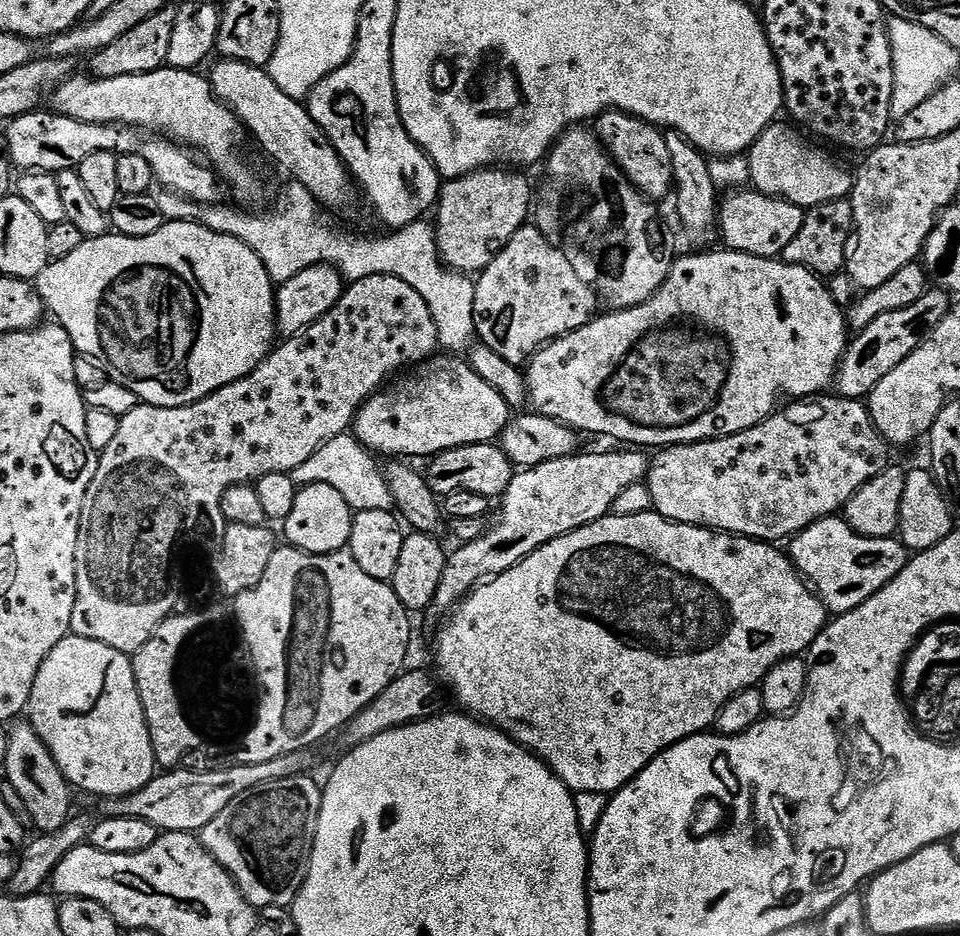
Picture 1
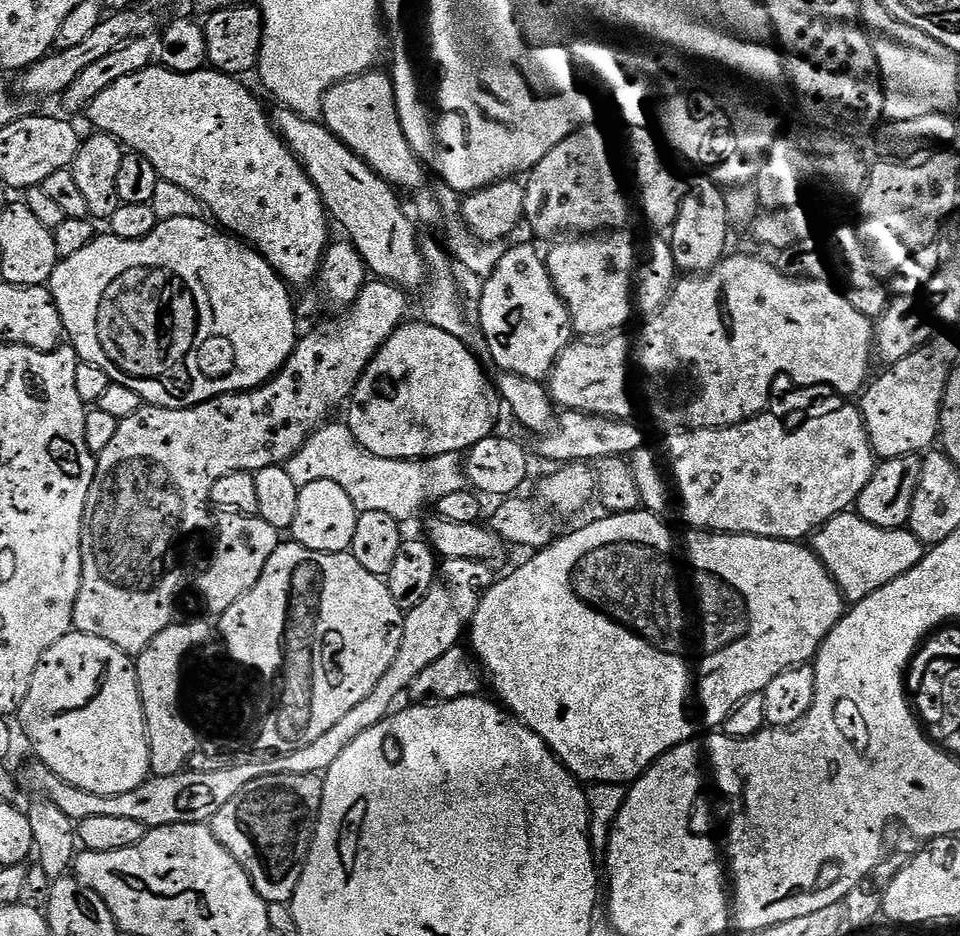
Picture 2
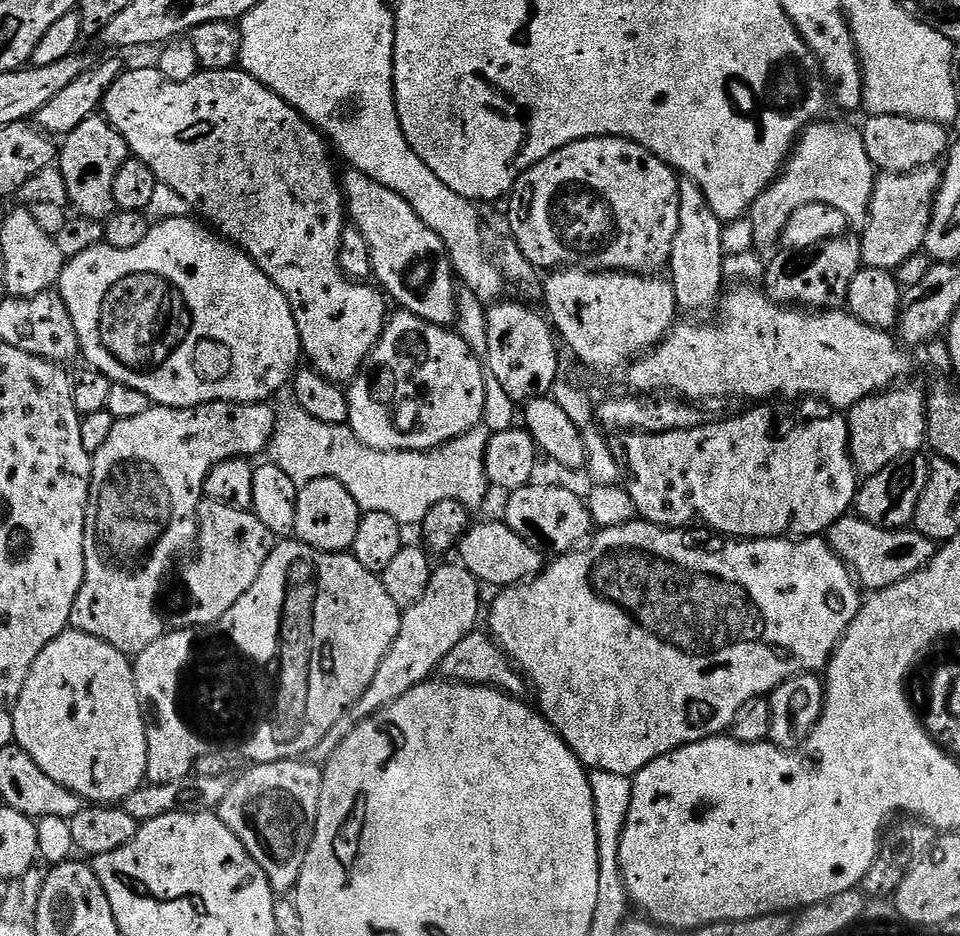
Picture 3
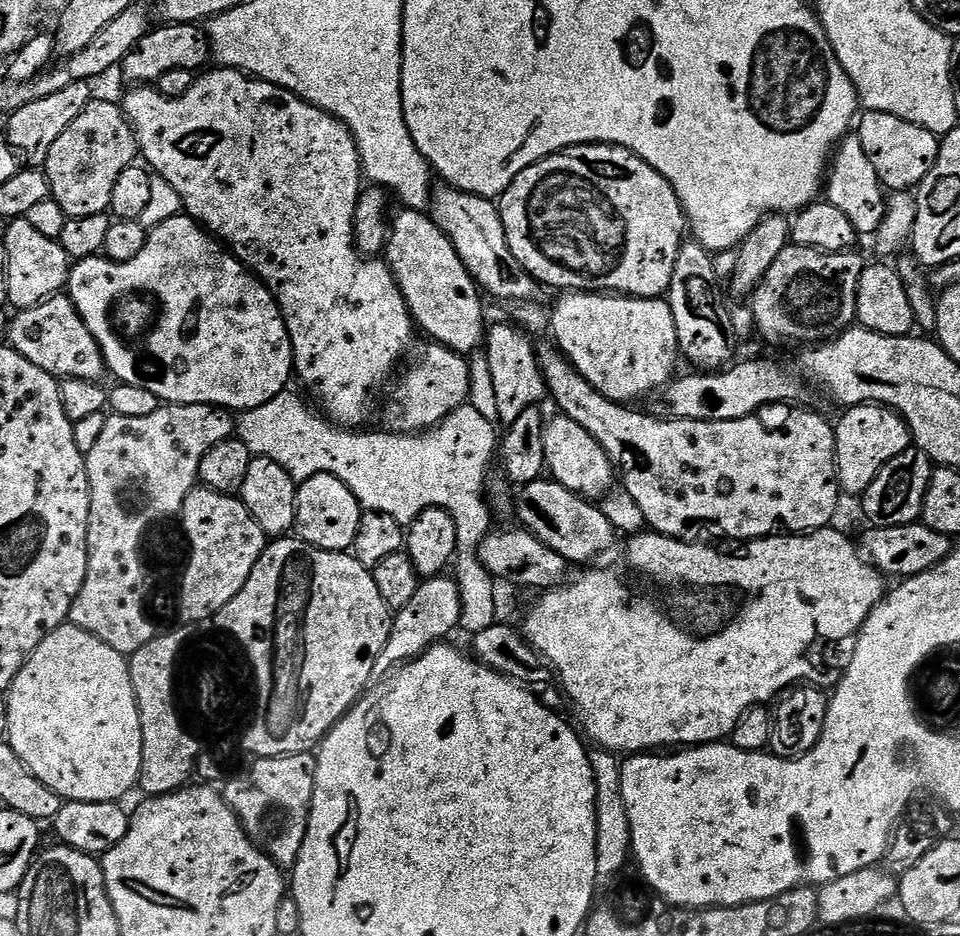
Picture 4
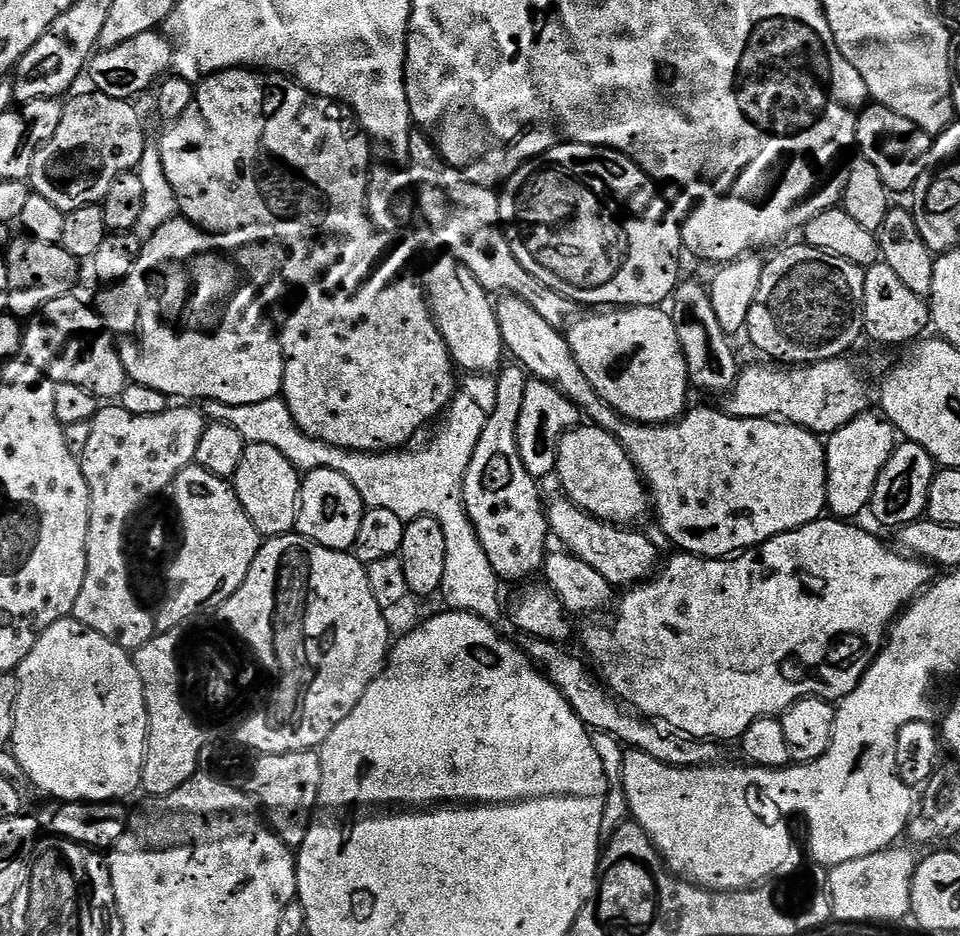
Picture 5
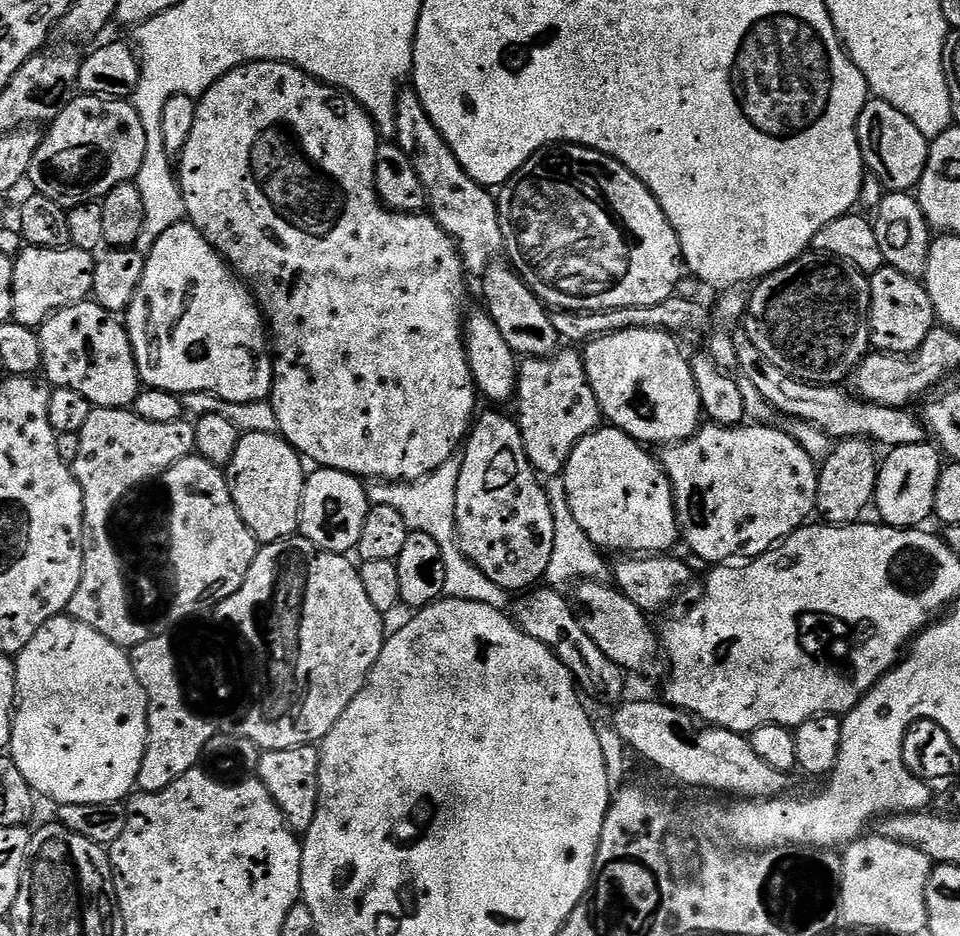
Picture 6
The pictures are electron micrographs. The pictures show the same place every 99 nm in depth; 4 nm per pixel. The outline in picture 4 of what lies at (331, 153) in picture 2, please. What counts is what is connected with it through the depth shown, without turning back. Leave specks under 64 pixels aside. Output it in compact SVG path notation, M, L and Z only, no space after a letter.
M400 210L397 216L395 213L391 217L386 263L406 298L417 329L423 335L425 332L435 343L444 344L450 350L461 354L472 354L485 343L484 304L480 301L482 292L466 270L462 258L458 258L450 238L433 222L431 215L420 210Z

